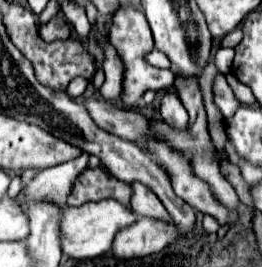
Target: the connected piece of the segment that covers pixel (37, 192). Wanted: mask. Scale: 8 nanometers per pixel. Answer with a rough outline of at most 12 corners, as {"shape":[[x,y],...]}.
{"shape":[[89,154],[41,170],[29,198],[63,206]]}

